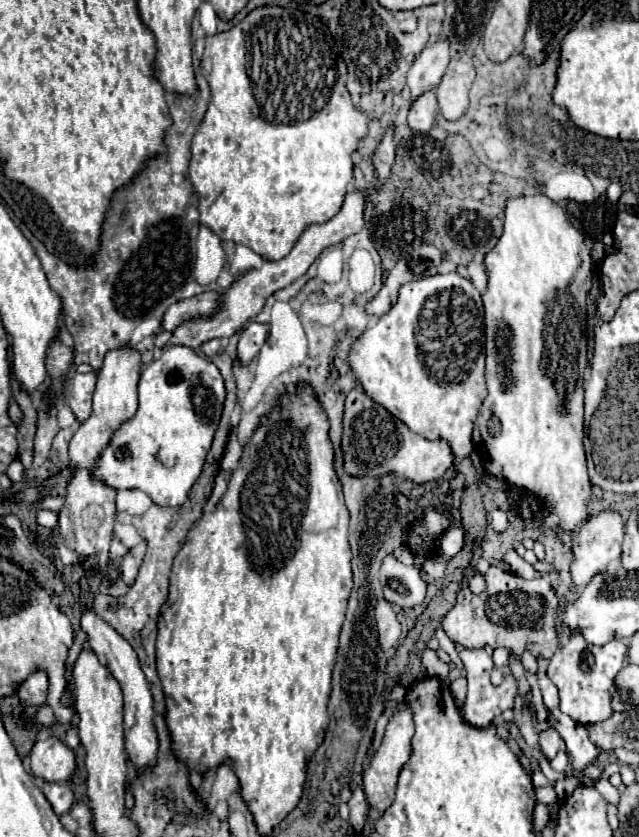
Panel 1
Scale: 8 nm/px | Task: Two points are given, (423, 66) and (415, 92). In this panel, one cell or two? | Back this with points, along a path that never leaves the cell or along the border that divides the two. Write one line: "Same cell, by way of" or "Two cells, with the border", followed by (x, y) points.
Same cell, by way of (415, 78)

